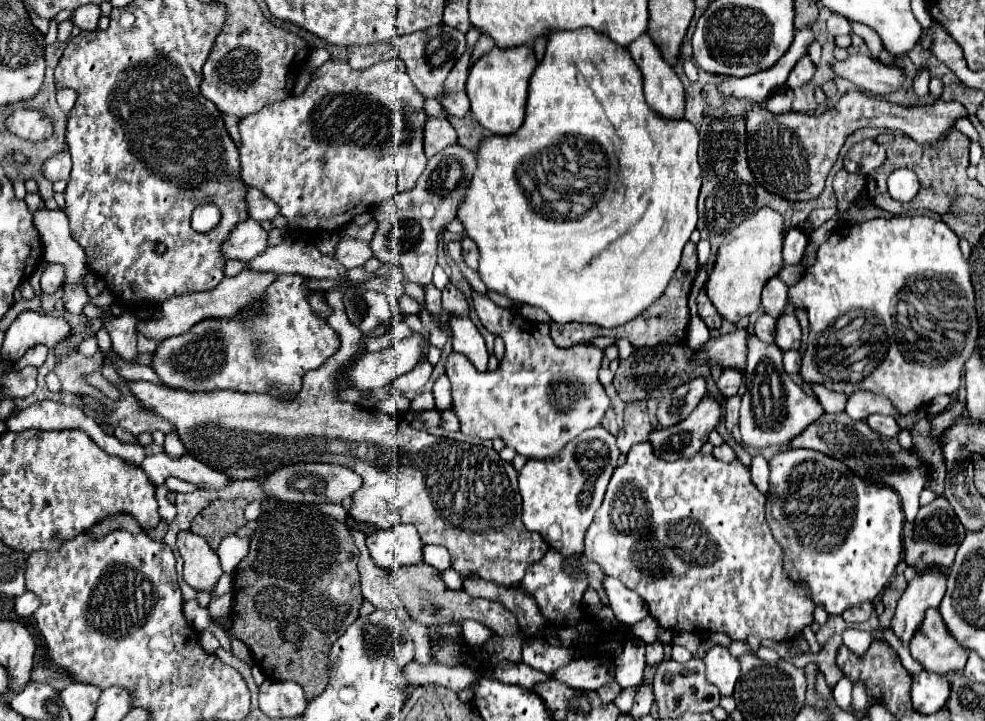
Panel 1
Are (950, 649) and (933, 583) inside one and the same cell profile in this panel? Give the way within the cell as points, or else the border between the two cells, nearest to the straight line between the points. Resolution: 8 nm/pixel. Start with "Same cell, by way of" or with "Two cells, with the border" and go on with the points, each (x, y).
Two cells, with the border (909, 644), (912, 638), (915, 638), (920, 626), (923, 626), (927, 611), (932, 608), (939, 608)

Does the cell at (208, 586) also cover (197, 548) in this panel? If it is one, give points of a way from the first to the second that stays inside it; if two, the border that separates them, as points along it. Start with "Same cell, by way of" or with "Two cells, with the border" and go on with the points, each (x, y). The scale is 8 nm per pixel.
Same cell, by way of (201, 567)

